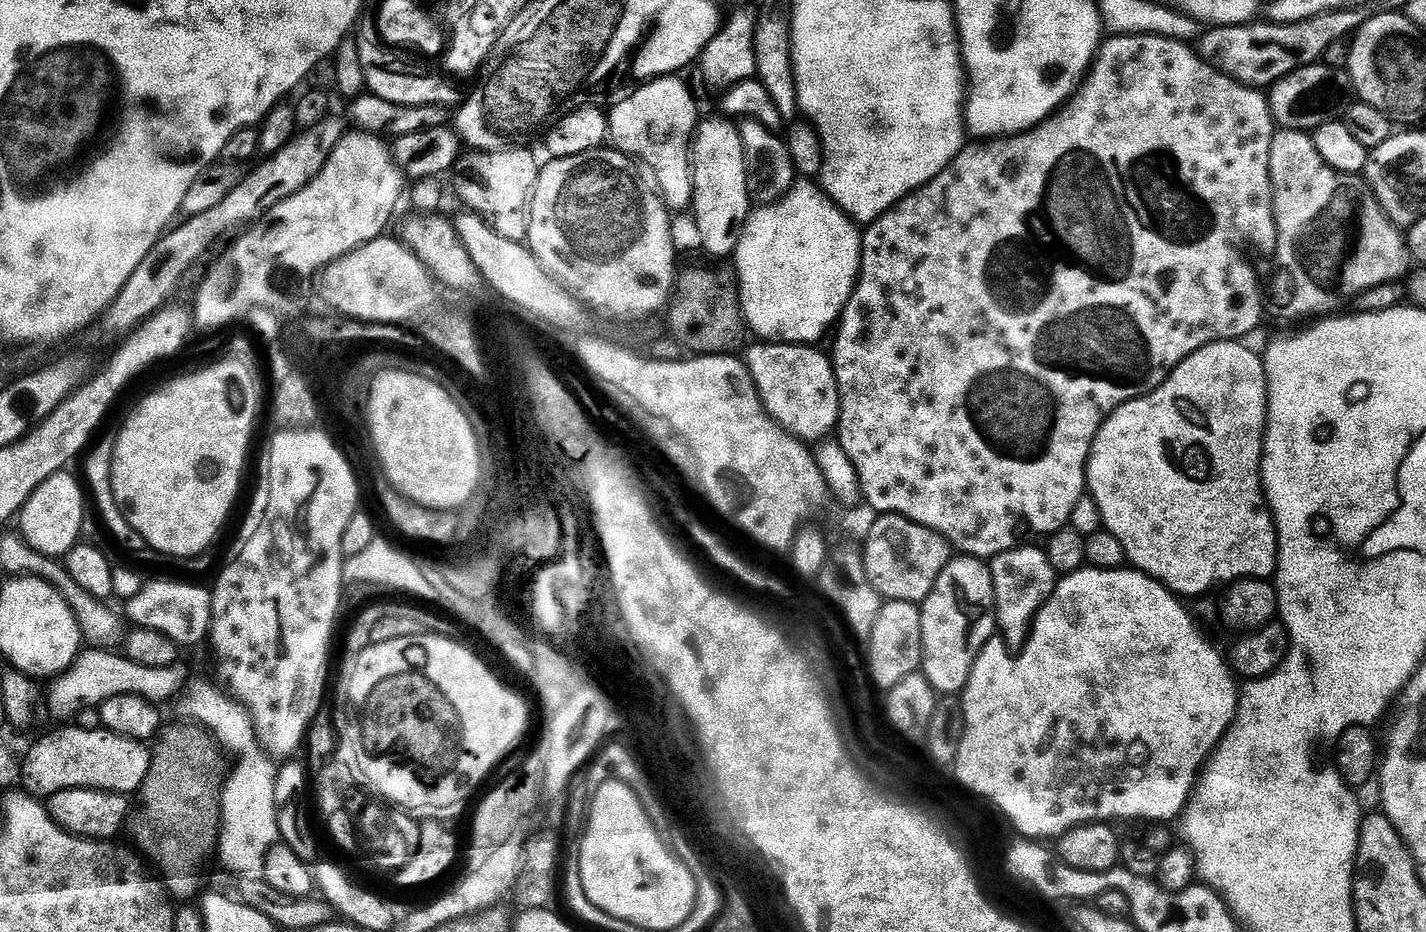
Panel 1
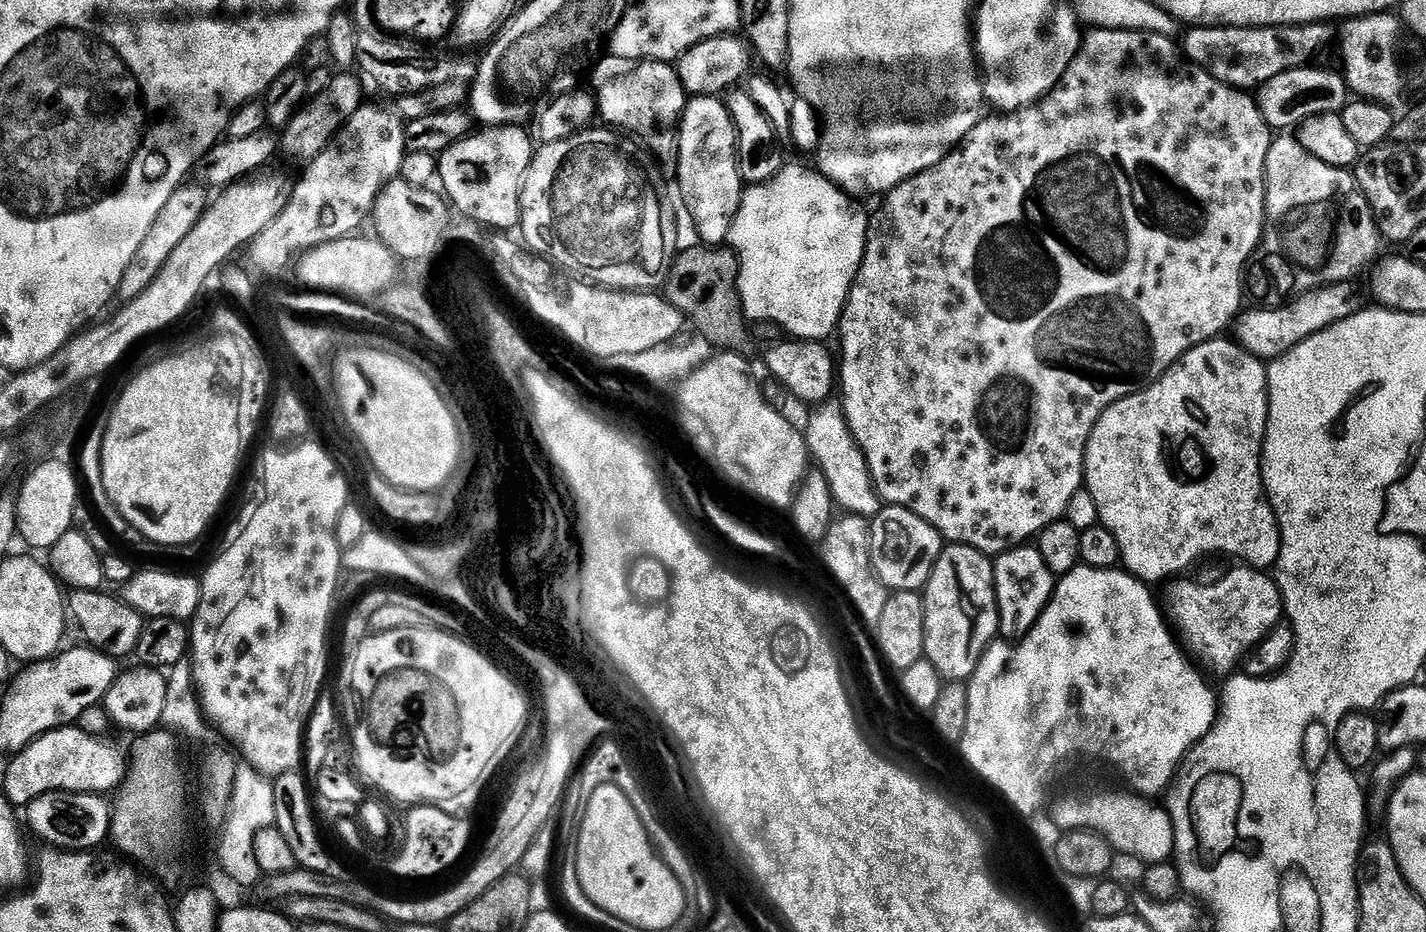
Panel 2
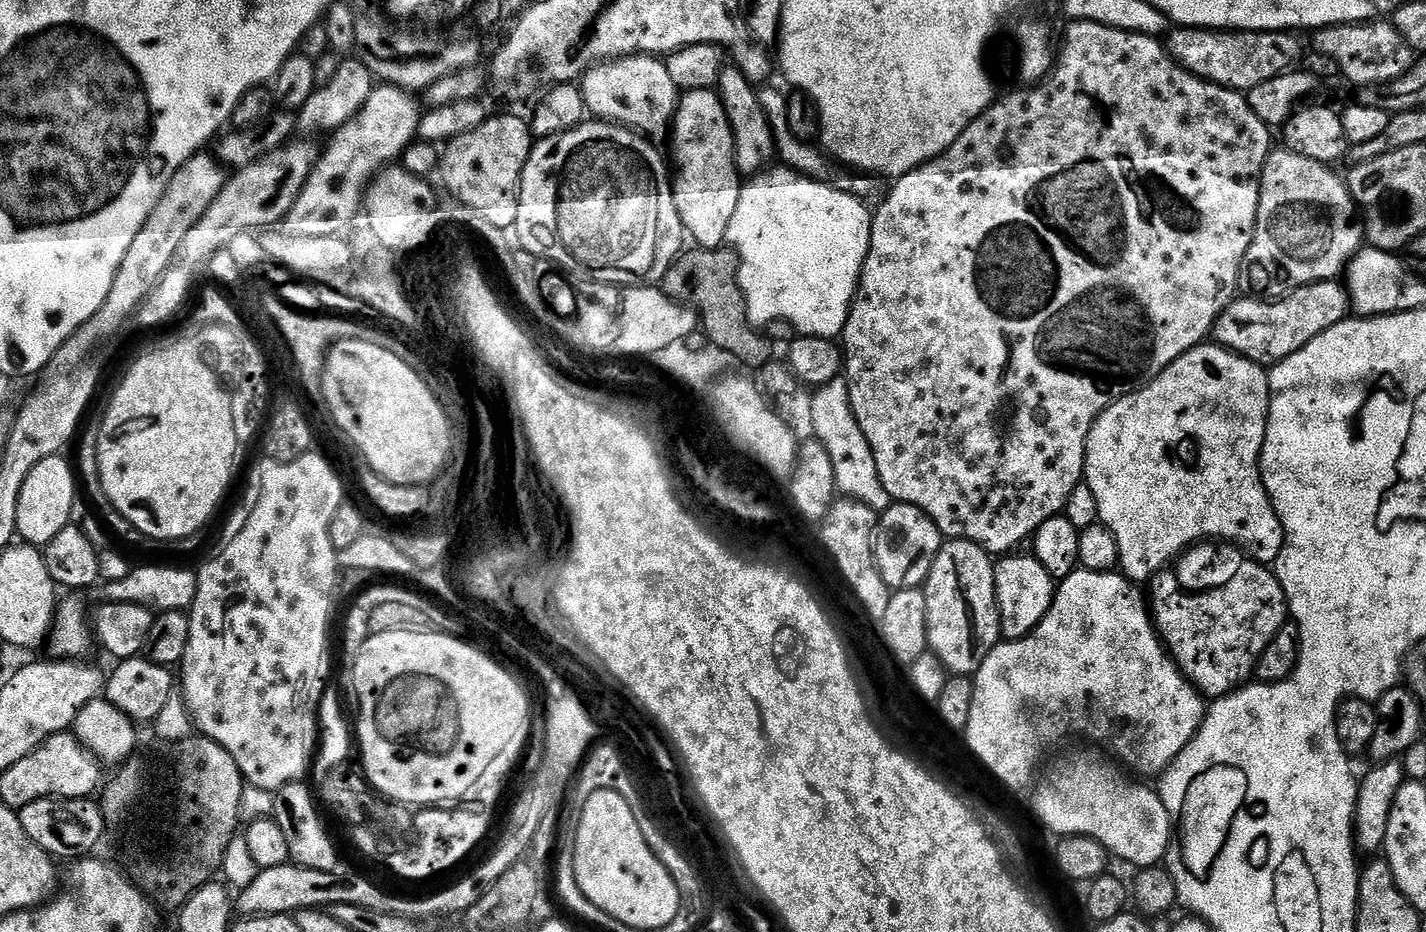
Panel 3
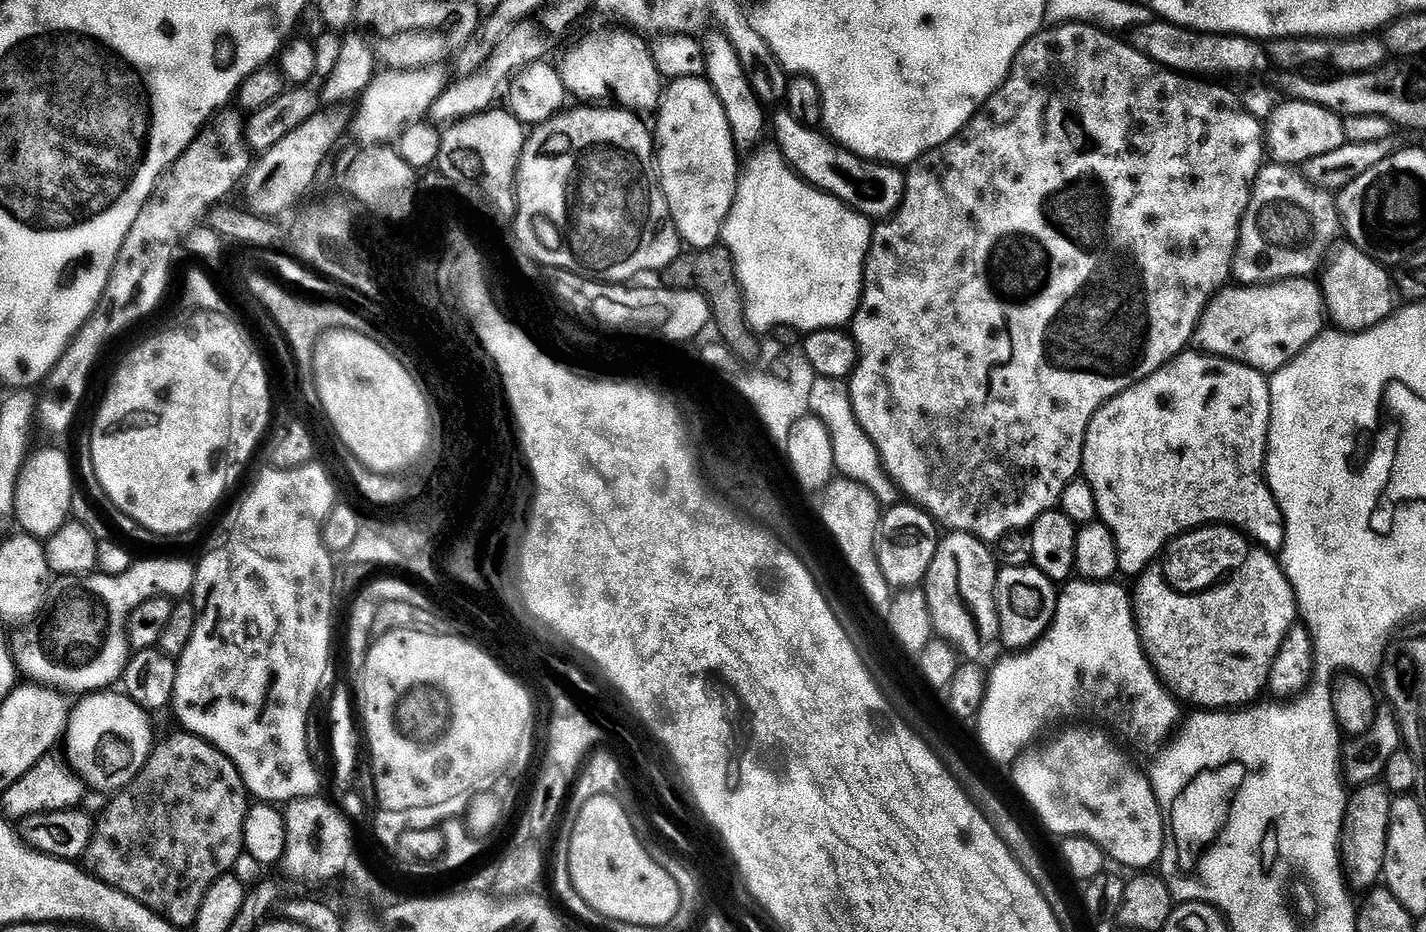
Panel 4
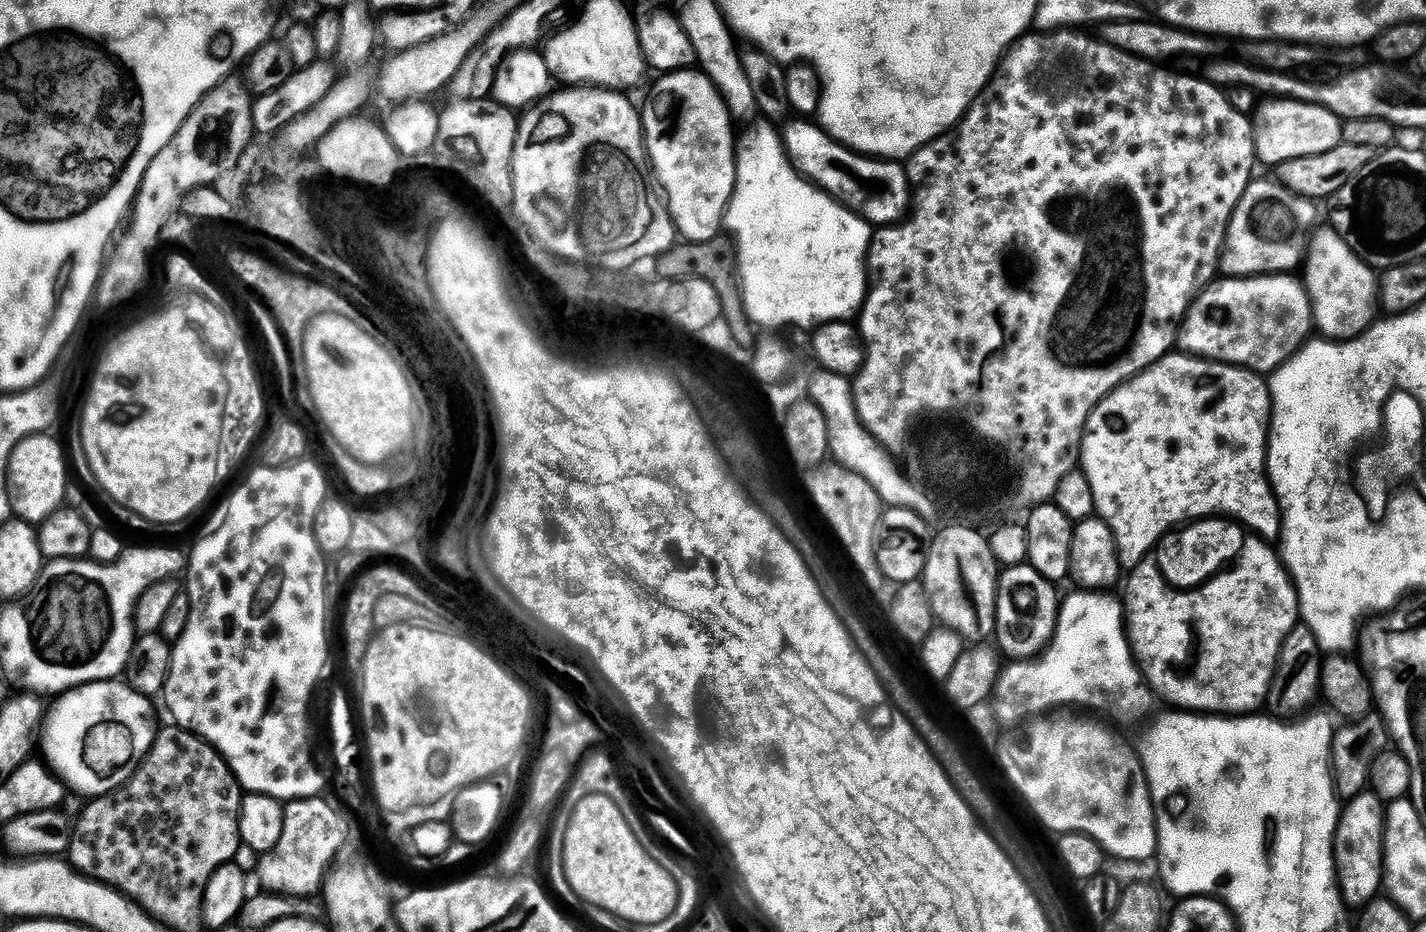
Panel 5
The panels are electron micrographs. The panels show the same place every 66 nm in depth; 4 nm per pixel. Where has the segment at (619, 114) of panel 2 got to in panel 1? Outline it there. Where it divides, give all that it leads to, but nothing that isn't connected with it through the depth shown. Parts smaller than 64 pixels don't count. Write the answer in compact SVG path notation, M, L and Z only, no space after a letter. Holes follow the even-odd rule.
M679 75L658 76L636 86L607 113L608 135L619 152L647 166L673 213L692 206L692 138L698 123L696 100Z

